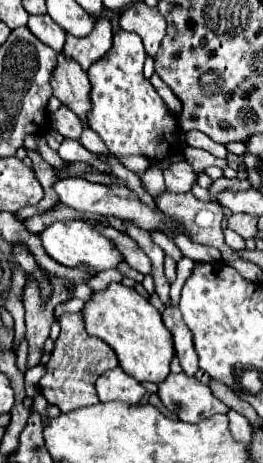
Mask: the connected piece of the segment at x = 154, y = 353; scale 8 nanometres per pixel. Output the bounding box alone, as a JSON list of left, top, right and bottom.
[81,282,173,382]

